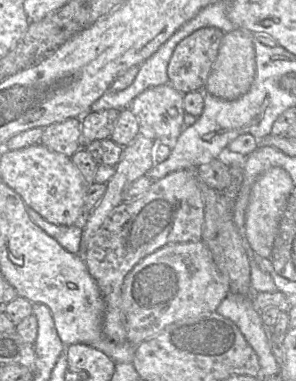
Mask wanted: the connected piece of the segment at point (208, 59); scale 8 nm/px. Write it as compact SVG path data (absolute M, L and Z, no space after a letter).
M205 27L181 40L168 64L169 83L183 94L202 91L224 35L218 28Z

